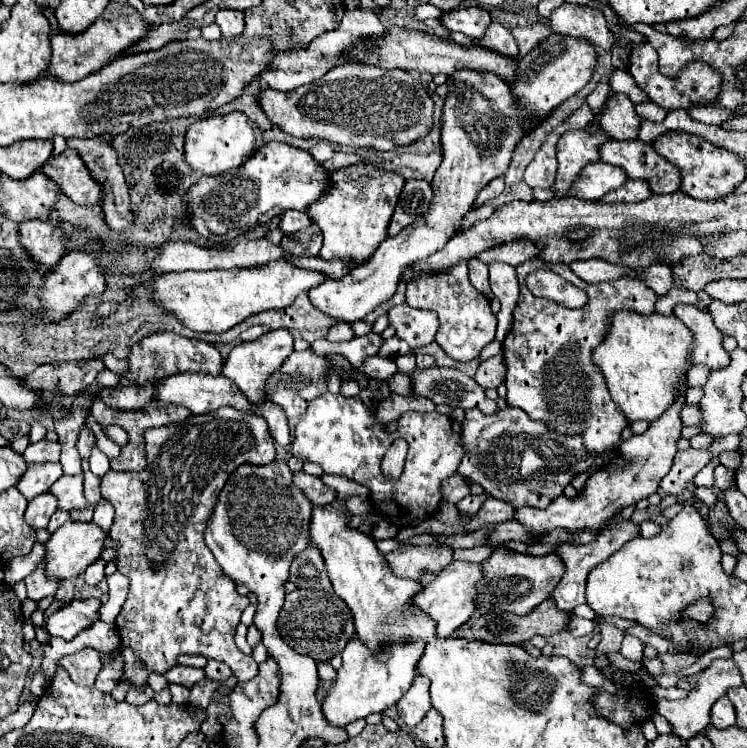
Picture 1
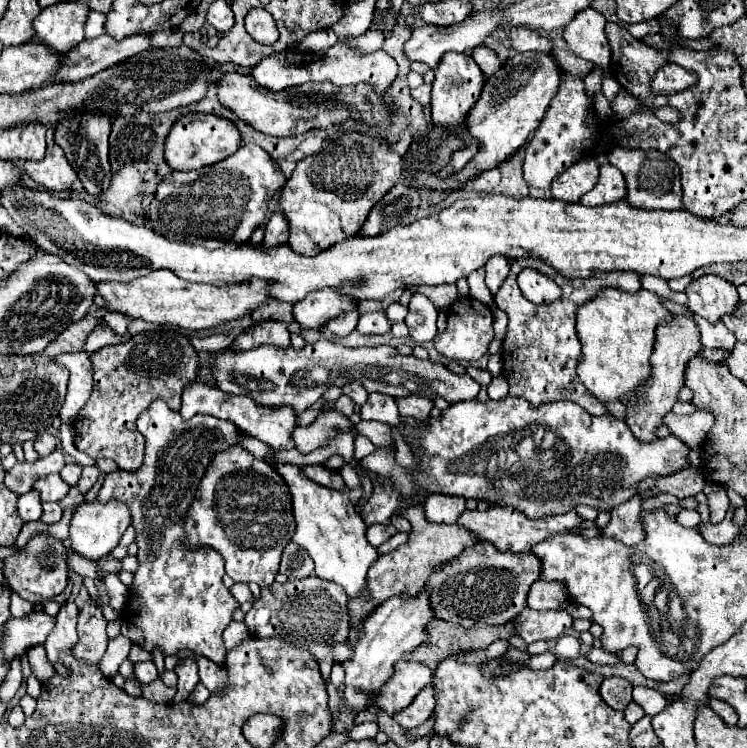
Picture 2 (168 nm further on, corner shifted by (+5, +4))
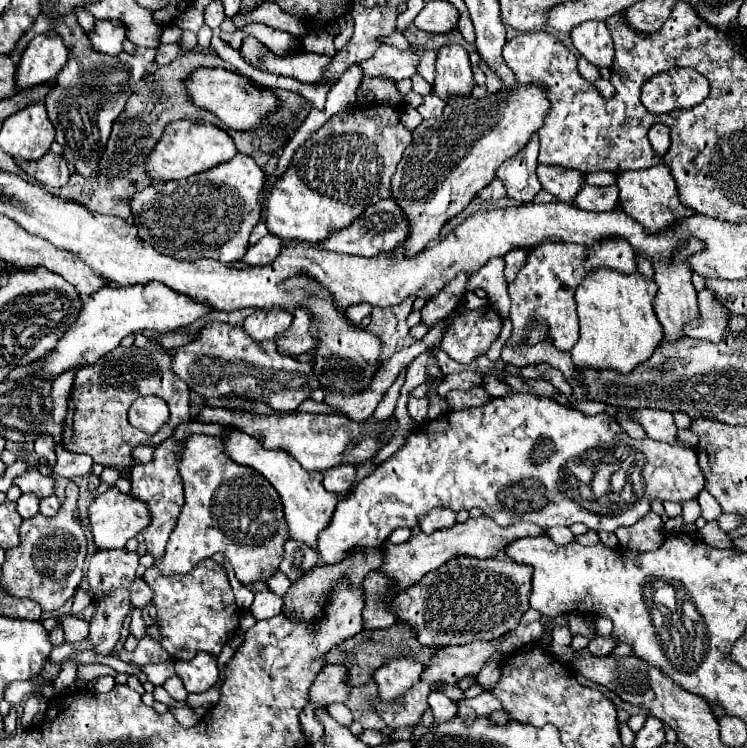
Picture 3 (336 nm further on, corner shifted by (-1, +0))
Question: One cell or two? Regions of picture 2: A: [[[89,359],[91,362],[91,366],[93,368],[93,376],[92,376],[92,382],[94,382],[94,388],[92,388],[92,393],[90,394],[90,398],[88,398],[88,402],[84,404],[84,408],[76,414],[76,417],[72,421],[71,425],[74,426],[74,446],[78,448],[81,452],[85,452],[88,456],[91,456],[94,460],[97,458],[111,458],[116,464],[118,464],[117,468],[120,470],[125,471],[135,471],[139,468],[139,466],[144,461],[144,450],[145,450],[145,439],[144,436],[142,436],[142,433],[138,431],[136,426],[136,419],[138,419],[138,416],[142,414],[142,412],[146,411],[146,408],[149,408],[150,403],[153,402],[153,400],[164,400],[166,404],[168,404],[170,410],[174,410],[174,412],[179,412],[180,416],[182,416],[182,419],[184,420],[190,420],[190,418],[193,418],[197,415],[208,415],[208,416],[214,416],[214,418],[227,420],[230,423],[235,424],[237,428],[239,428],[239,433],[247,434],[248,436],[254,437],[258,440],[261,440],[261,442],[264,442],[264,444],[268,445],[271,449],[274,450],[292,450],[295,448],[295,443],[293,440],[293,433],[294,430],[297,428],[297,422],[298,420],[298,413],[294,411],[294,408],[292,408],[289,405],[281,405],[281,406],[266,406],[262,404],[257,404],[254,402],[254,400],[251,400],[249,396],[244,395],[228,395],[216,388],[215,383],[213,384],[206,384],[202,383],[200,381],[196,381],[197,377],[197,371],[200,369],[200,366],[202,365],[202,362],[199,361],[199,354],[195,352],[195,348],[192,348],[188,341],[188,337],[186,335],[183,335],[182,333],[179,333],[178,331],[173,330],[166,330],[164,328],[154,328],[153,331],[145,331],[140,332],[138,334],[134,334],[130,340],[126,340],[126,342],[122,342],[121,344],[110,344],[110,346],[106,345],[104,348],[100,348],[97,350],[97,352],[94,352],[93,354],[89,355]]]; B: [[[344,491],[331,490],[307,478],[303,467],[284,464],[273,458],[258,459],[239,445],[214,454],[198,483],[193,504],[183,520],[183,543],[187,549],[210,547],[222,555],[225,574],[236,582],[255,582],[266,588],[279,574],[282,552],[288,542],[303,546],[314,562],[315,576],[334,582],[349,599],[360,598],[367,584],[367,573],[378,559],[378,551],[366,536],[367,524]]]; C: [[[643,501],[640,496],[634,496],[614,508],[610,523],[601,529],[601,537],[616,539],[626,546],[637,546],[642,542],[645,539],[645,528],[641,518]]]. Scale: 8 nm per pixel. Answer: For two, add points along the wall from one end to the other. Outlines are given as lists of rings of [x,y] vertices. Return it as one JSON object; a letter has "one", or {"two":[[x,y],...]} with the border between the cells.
{"A":{"two":[[195,380],[182,391],[179,411]]},"B":{"two":[[262,460],[279,475],[289,492],[291,512],[295,523],[291,540]]},"C":"one"}

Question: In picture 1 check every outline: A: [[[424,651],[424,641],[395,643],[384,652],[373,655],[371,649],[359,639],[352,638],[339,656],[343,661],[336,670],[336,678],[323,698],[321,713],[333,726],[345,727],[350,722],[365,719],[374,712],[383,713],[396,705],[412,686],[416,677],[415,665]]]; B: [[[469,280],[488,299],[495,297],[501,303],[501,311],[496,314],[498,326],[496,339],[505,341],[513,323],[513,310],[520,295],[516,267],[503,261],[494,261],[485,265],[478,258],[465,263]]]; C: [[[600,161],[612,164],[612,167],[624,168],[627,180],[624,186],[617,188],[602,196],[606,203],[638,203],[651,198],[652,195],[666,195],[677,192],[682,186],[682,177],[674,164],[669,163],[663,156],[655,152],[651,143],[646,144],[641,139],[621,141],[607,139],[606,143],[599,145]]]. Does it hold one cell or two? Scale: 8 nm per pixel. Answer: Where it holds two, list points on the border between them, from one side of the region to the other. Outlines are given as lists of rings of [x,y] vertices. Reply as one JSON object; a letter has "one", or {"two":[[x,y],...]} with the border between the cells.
{"A":"one","B":{"two":[[488,265],[487,282],[493,296]]},"C":{"two":[[630,179],[645,179],[652,194]]}}

